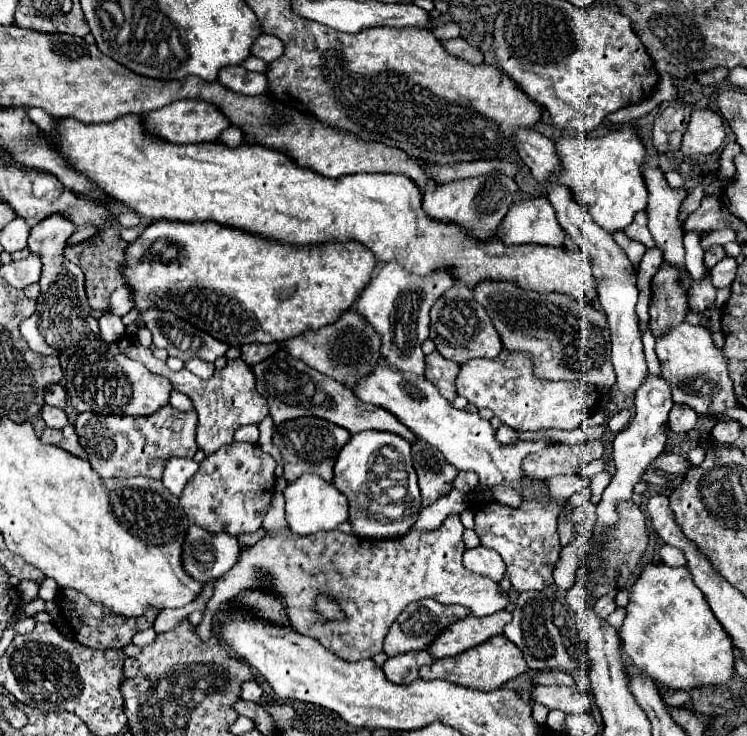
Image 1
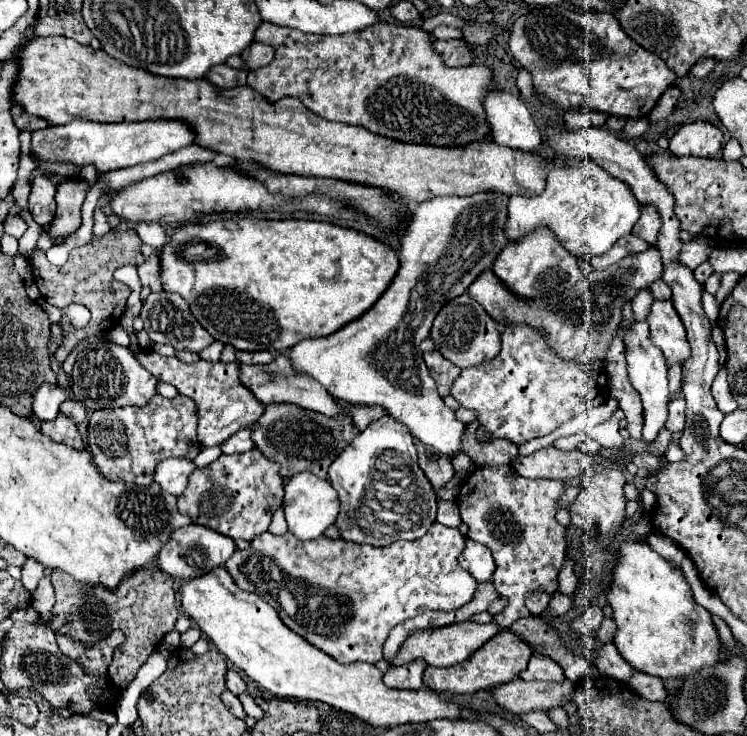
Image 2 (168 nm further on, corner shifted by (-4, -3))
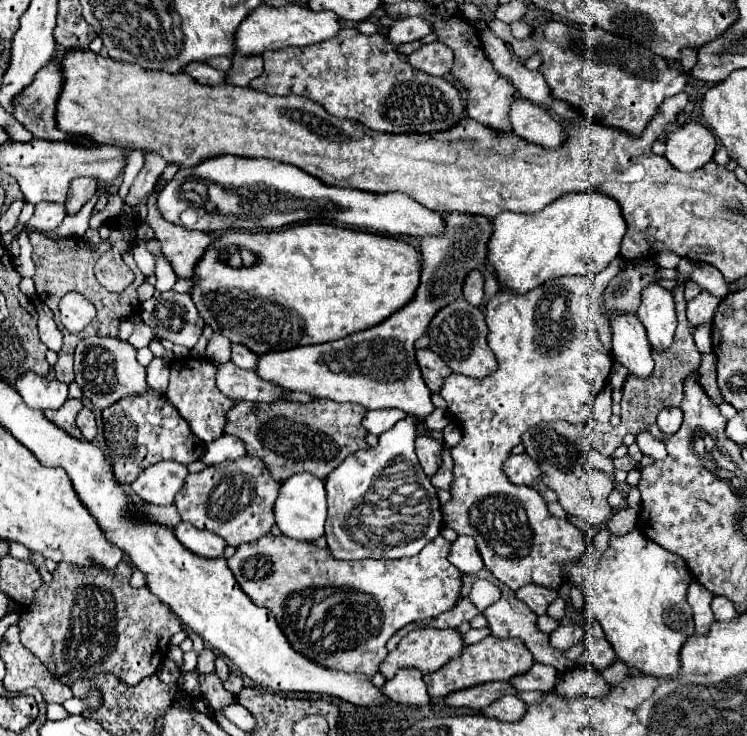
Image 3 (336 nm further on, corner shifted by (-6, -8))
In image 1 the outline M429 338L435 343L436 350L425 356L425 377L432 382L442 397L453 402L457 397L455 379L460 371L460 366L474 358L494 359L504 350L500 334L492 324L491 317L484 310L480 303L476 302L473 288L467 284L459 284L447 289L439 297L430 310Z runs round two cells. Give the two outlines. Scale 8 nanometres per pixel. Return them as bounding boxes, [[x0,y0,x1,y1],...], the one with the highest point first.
[[429,284,504,366],[425,350,460,402]]

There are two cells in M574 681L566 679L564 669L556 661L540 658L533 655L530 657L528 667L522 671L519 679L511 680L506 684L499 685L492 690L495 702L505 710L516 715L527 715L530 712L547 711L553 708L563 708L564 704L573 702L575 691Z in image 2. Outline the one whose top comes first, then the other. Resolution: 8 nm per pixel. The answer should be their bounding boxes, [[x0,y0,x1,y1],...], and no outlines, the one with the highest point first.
[[519,655,567,683],[492,679,575,715]]

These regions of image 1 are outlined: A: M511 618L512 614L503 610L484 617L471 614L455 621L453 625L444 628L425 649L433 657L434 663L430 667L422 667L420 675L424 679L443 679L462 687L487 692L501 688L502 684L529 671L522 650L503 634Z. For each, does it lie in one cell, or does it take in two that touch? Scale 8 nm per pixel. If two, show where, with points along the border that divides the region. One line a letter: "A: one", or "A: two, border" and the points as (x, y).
A: two, border (502, 634), (496, 634), (476, 646), (472, 646), (457, 654), (434, 660)

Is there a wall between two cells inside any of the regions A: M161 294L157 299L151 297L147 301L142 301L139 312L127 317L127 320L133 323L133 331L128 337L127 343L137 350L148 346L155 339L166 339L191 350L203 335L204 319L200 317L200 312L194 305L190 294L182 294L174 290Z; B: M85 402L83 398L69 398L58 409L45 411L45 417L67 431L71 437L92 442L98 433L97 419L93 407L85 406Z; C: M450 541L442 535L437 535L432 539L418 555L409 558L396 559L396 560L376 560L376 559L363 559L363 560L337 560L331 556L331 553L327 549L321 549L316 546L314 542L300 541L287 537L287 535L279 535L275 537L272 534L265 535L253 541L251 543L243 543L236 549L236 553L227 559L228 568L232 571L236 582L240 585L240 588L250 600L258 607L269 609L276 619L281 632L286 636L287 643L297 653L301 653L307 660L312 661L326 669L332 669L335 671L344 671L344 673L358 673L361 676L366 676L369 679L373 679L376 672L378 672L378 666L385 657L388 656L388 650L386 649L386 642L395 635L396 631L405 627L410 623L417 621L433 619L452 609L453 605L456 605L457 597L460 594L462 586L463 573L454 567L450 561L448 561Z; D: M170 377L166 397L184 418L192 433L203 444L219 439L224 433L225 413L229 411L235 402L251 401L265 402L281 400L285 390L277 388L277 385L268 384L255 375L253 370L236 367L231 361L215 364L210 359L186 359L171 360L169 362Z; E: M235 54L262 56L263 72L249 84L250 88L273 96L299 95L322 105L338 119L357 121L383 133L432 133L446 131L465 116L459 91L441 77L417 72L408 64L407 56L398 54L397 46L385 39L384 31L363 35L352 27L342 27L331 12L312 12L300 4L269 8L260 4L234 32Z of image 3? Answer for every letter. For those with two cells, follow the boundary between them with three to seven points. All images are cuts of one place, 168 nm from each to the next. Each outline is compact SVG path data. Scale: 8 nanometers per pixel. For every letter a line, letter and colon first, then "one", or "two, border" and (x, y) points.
A: two, border (139, 312), (154, 331), (155, 338)
B: two, border (85, 406), (75, 417), (75, 425), (83, 437)
C: one
D: two, border (216, 364), (214, 373), (216, 387), (225, 396), (235, 401)
E: two, border (342, 27), (330, 37), (314, 44), (274, 50), (268, 49), (262, 55)

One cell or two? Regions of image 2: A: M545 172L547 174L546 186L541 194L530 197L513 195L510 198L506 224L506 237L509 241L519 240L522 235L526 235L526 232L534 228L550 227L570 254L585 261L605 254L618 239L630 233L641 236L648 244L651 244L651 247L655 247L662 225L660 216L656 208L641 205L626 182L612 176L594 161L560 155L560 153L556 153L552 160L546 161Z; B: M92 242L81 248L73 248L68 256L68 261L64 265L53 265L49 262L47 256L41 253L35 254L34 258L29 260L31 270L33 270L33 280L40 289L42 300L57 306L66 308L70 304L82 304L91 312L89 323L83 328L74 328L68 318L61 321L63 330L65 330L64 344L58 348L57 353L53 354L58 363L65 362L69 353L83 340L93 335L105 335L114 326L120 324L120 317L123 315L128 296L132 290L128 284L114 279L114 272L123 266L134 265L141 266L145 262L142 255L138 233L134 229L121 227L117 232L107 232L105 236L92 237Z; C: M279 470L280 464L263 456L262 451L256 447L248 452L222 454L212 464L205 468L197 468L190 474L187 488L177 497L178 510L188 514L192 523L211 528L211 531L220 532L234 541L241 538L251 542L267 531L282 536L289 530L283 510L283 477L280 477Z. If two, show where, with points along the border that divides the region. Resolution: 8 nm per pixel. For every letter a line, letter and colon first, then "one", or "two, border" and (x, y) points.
A: two, border (642, 205), (641, 214), (631, 229), (632, 232)
B: one
C: two, border (282, 505), (272, 514), (267, 530)

